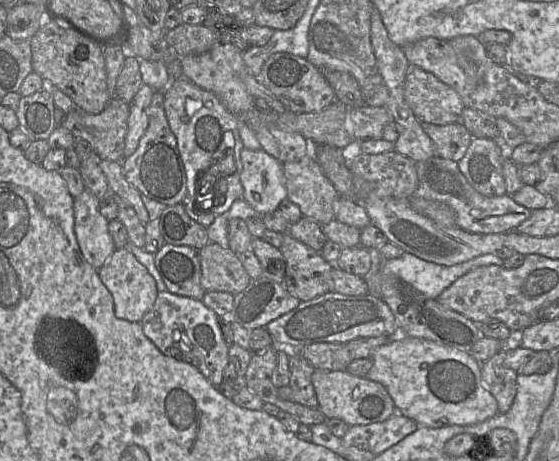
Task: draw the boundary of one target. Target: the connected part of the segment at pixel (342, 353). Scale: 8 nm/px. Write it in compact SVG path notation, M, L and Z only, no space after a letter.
M320 342L301 347L298 352L316 369L346 371L354 360L345 344Z

